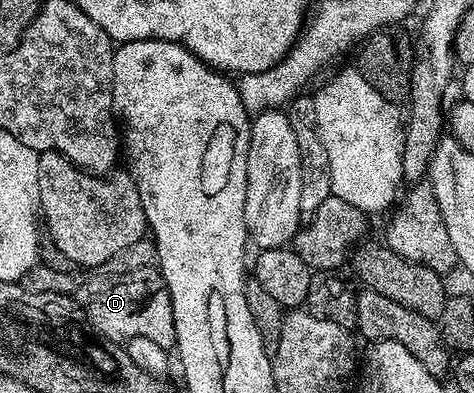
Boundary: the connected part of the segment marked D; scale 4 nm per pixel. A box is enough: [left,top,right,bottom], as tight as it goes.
[73,266,175,349]

